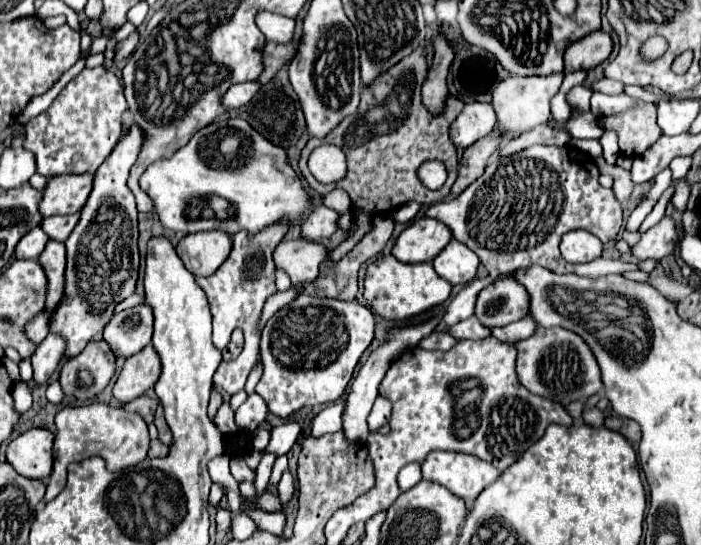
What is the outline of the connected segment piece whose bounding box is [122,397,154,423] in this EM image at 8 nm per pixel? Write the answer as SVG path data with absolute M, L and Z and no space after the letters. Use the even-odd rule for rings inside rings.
M148 397L134 399L134 401L126 403L126 405L122 405L122 409L138 413L146 423L152 423L152 421L154 421L154 401L152 401L152 399L148 399Z

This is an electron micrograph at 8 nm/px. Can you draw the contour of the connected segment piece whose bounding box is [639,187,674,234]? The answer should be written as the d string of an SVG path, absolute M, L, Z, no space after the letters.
M668 187L668 189L666 189L666 191L662 194L660 199L658 199L658 203L654 205L654 209L650 211L650 215L648 215L646 219L644 219L639 228L639 232L641 234L650 229L652 225L659 223L660 220L665 216L666 208L668 203L670 202L672 193L674 193L674 189L672 189L672 187Z

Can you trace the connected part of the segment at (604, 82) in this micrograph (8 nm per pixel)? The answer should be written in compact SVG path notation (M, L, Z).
M600 79L596 83L592 83L592 91L602 91L606 95L620 95L624 91L624 85L618 81L610 81L610 79Z

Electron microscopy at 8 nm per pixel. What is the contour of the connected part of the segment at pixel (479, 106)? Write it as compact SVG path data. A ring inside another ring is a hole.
M468 103L450 127L450 139L456 147L470 147L496 127L496 111L490 103Z

